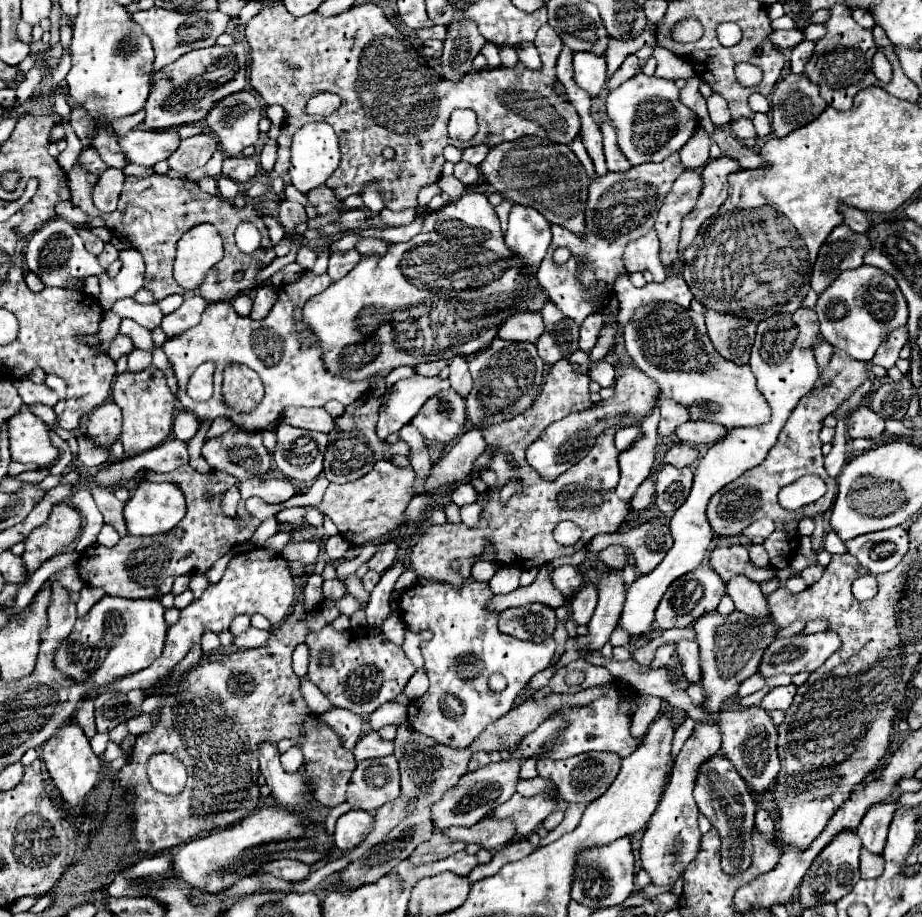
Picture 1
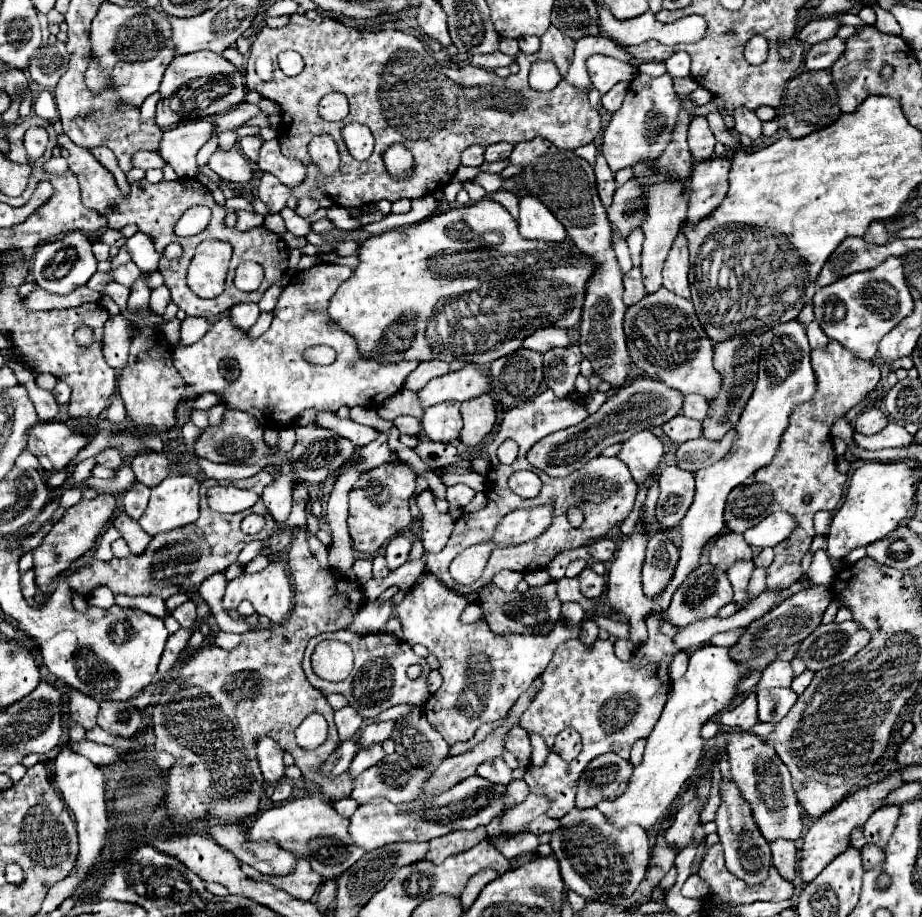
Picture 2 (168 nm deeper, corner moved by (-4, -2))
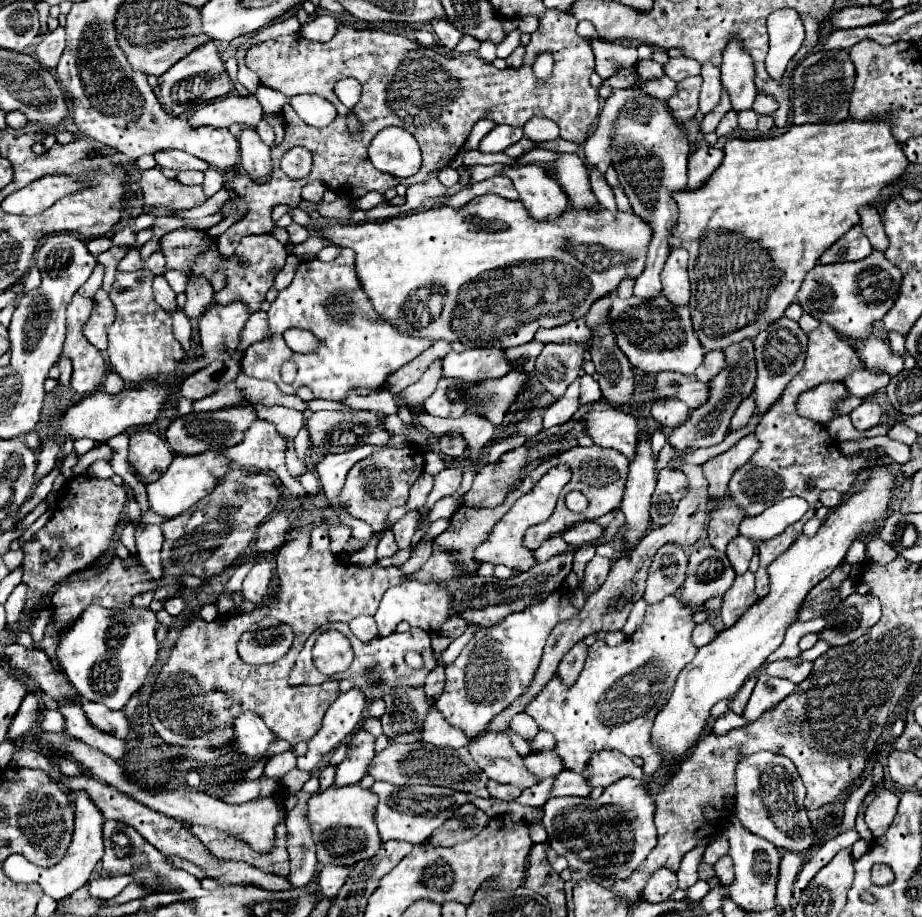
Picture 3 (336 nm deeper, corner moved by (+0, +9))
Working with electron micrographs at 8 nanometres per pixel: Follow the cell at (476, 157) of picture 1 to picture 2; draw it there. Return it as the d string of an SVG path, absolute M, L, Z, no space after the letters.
M509 143L489 145L485 149L485 161L501 161L501 159L507 159L511 151L513 151L513 145L509 145Z

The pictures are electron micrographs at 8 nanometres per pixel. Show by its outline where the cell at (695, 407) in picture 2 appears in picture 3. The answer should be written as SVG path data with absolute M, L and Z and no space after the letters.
M707 352L703 364L695 370L695 376L697 376L701 382L709 382L709 380L715 378L723 368L727 368L725 354L723 354L723 352Z

